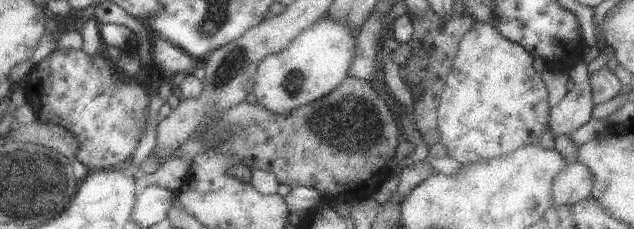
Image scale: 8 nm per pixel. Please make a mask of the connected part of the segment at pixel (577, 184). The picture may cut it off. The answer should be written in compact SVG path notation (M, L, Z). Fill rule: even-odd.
M578 162L566 165L551 180L552 206L572 206L588 198L593 184L594 179L586 165Z

